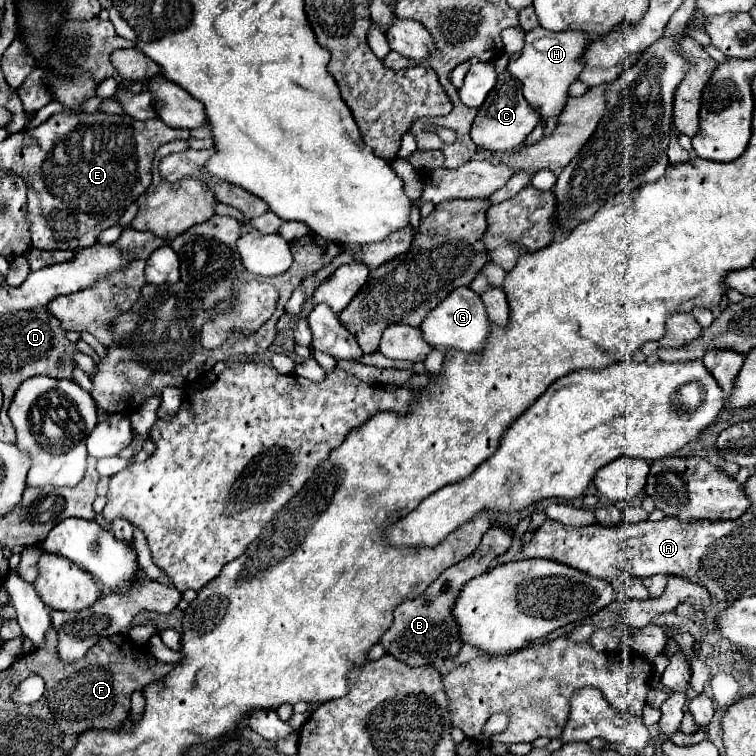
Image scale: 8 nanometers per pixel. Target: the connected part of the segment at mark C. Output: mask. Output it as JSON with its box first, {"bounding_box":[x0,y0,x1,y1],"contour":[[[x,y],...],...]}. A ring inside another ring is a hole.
{"bounding_box":[470,72,538,152],"contour":[[[504,72],[498,76],[498,82],[486,96],[482,108],[478,108],[478,116],[474,118],[470,138],[478,148],[492,152],[512,152],[526,140],[526,136],[536,128],[536,124],[538,112],[534,112],[526,104],[522,96],[522,84],[518,84],[518,80],[514,80],[508,72]]]}

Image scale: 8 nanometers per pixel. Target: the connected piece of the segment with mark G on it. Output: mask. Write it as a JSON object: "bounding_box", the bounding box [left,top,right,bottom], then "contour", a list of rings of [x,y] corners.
{"bounding_box":[420,288,490,354],"contour":[[[456,288],[444,302],[440,302],[434,310],[428,312],[426,320],[422,320],[420,324],[420,334],[426,344],[442,352],[446,352],[448,348],[456,348],[466,354],[484,352],[490,338],[490,320],[486,316],[480,294],[470,288]]]}

